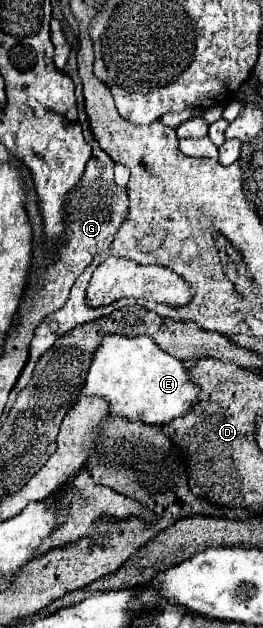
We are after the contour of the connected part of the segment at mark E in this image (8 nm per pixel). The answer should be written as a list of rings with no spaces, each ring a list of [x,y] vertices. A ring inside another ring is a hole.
[[[105,336],[97,350],[93,352],[93,360],[89,366],[89,374],[83,386],[83,392],[89,396],[103,396],[109,402],[111,416],[123,416],[129,420],[141,420],[145,424],[167,424],[175,418],[185,416],[199,402],[199,386],[191,382],[189,368],[185,362],[163,352],[151,336]]]

